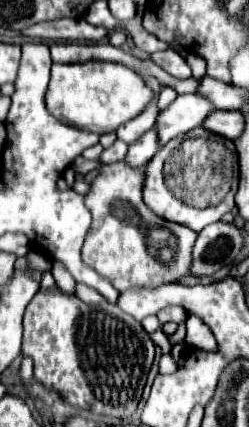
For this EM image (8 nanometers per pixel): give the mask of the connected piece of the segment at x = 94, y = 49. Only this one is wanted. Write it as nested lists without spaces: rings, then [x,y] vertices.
[[[59,42],[51,46],[51,58],[53,62],[61,62],[61,64],[75,64],[75,62],[87,62],[87,60],[107,60],[107,62],[121,62],[129,68],[133,68],[135,72],[145,72],[145,74],[153,74],[161,84],[175,88],[179,94],[185,92],[197,92],[199,90],[199,78],[187,78],[187,80],[177,80],[173,76],[169,76],[165,70],[161,70],[157,64],[153,64],[151,60],[139,60],[131,54],[127,54],[121,48],[115,48],[111,44],[67,44],[67,42]]]

